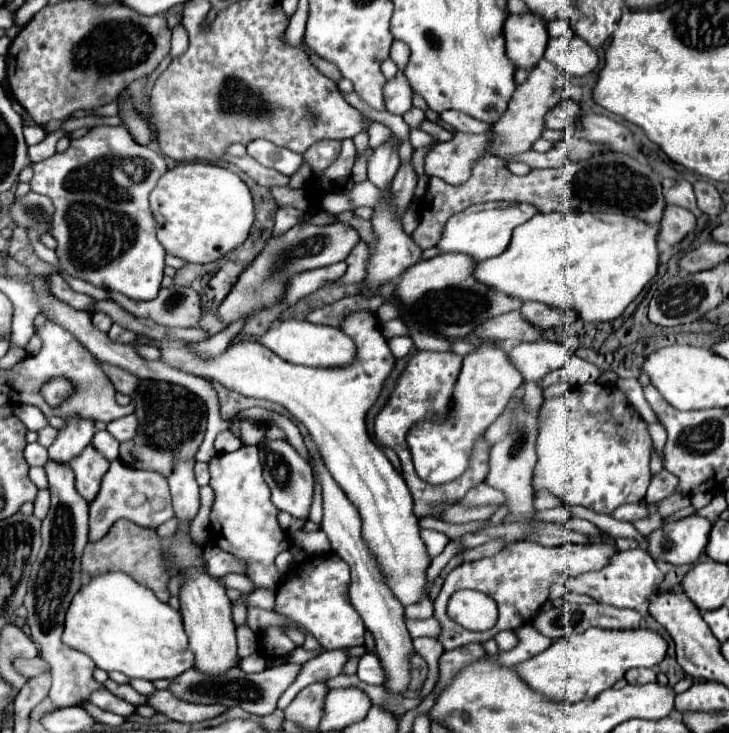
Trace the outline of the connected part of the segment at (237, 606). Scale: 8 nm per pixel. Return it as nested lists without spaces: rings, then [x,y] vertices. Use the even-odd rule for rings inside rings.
[[[242,596],[238,602],[234,602],[234,608],[232,608],[232,614],[234,614],[234,624],[240,626],[240,624],[246,624],[246,608],[244,608],[244,598]]]

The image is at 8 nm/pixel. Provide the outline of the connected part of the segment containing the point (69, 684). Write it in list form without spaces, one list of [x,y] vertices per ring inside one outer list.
[[[48,462],[44,468],[50,482],[48,490],[52,496],[52,506],[48,516],[42,520],[42,548],[30,572],[24,606],[28,608],[30,638],[38,644],[40,656],[52,668],[50,698],[56,708],[64,708],[64,706],[74,706],[74,704],[78,706],[82,702],[88,702],[90,694],[102,688],[102,684],[98,684],[92,678],[92,670],[94,670],[92,658],[64,646],[60,640],[64,630],[64,614],[70,606],[72,596],[80,590],[80,576],[82,576],[80,558],[84,546],[88,544],[88,502],[74,488],[74,472],[70,466]]]

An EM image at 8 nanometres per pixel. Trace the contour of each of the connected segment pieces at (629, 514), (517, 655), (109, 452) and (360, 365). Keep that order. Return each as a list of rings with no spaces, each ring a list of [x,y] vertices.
[[[640,502],[640,504],[626,504],[626,506],[616,508],[616,510],[612,512],[612,518],[616,518],[616,520],[626,520],[626,522],[636,522],[636,520],[640,520],[640,518],[646,518],[648,514],[650,514],[650,512],[648,512],[646,504]]]
[[[528,624],[522,626],[522,628],[518,628],[516,634],[520,638],[520,644],[514,650],[510,650],[510,652],[496,654],[496,660],[500,660],[500,664],[516,666],[516,664],[520,664],[520,662],[536,656],[538,652],[544,652],[552,644],[552,640],[548,640],[546,636],[542,636],[540,632],[536,632],[536,628],[532,628]]]
[[[106,430],[94,434],[94,438],[92,438],[92,446],[94,446],[106,460],[110,460],[110,462],[118,458],[118,440],[112,438]]]
[[[350,312],[342,320],[340,330],[344,330],[344,334],[356,344],[356,364],[350,364],[350,368],[296,366],[278,358],[258,342],[240,342],[210,360],[196,356],[182,340],[168,342],[160,350],[162,362],[194,376],[218,380],[222,386],[244,396],[276,402],[308,428],[332,478],[358,508],[364,540],[380,562],[380,568],[388,578],[388,586],[402,606],[410,606],[424,596],[430,556],[420,540],[420,528],[412,512],[414,502],[408,486],[384,452],[370,440],[364,424],[366,412],[376,402],[382,382],[394,366],[394,356],[382,334],[378,318],[372,316],[372,312]]]

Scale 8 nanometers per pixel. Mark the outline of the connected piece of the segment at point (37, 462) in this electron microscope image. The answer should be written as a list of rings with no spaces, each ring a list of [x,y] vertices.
[[[38,442],[26,446],[26,462],[30,466],[44,466],[48,462],[48,450]]]

